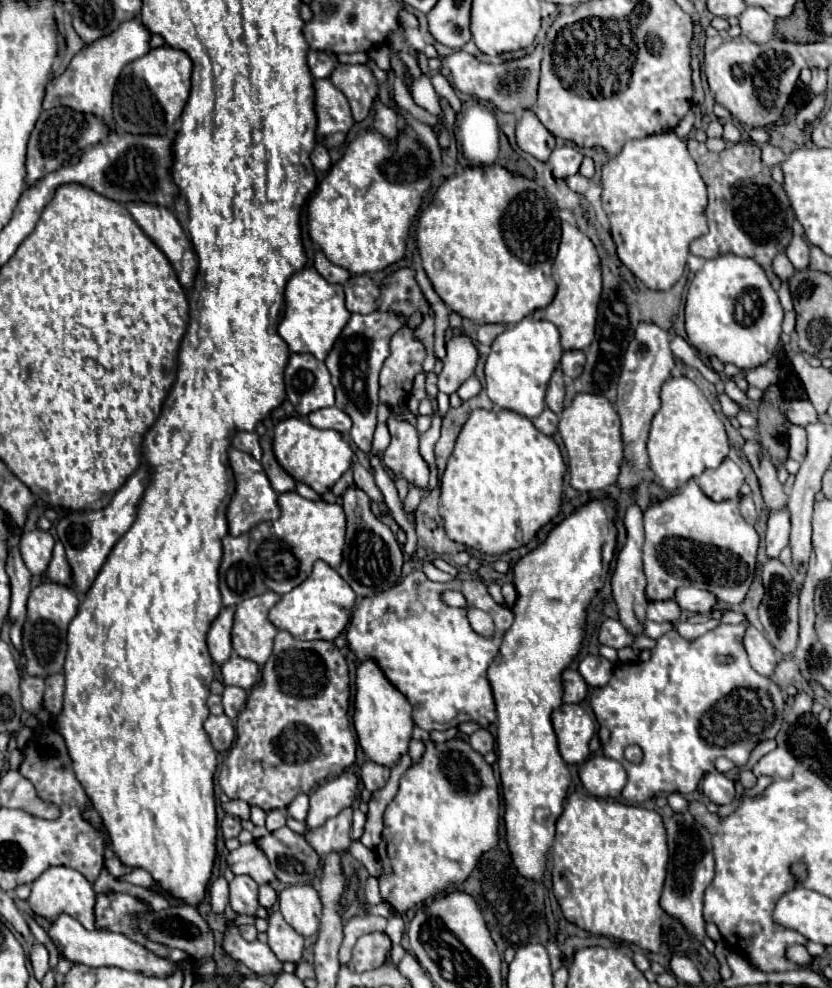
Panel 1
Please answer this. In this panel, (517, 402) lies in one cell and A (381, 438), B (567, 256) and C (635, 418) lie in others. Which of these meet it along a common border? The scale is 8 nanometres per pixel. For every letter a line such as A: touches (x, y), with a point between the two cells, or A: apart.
A: apart
B: touches (554, 325)
C: apart

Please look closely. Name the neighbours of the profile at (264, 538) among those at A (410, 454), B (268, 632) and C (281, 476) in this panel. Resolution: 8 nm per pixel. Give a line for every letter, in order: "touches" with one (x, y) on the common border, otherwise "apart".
A: apart
B: touches (273, 591)
C: touches (286, 491)

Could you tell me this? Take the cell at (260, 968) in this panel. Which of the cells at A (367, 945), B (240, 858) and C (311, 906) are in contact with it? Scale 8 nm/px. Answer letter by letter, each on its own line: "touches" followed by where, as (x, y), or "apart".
A: apart
B: apart
C: apart

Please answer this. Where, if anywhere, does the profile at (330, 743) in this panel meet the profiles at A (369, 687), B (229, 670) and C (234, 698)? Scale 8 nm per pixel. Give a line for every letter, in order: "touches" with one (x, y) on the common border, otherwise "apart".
A: touches (355, 735)
B: touches (257, 681)
C: touches (243, 707)

